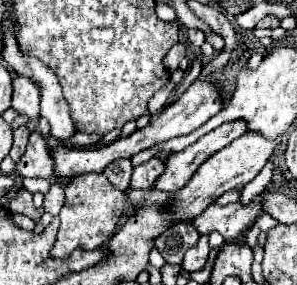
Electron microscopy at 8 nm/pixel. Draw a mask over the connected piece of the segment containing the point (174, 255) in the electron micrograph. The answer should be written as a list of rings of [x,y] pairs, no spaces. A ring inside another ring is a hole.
[[[180,223],[156,239],[156,249],[162,253],[166,263],[182,263],[184,253],[194,247],[198,239],[200,233],[194,231],[192,223]]]

